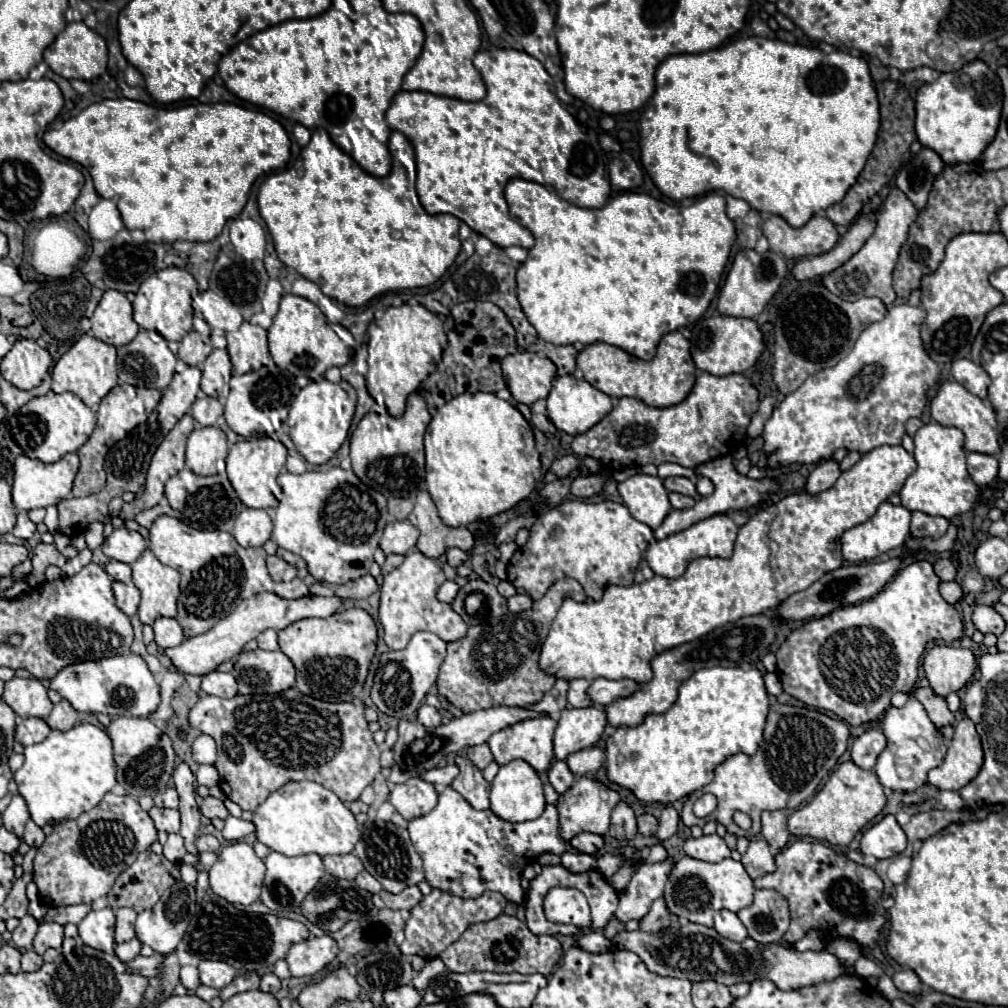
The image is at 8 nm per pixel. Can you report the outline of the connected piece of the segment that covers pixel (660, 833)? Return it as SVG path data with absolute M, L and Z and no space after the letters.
M667 805L665 809L663 809L663 813L661 813L661 819L659 819L659 829L657 829L657 839L659 841L665 841L665 839L669 839L669 837L673 837L675 833L677 833L677 823L679 823L679 813L671 807L671 805Z

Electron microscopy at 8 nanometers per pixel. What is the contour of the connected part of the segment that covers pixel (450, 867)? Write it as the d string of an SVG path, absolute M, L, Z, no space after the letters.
M445 787L439 793L437 807L417 819L409 821L409 835L415 851L423 859L425 881L447 893L469 899L479 897L485 891L501 893L507 901L517 905L523 903L521 871L541 853L551 851L563 855L567 851L567 841L559 833L559 815L555 805L547 805L543 815L525 821L509 823L499 819L491 809L473 809L455 789Z

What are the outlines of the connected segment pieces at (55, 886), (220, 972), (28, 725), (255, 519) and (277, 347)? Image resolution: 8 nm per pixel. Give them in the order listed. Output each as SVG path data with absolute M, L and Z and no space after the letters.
M107 793L95 809L81 813L75 821L53 827L53 833L37 851L33 883L51 907L93 903L99 897L107 897L117 875L121 875L137 855L155 841L157 829L149 813L129 795Z
M201 961L199 973L201 973L201 983L215 989L223 989L235 977L235 969L223 961Z
M29 717L29 719L19 719L17 721L17 729L15 729L15 739L27 747L33 743L41 743L47 735L49 735L51 727L37 717Z
M245 509L235 519L233 537L243 547L261 547L273 531L273 523L265 509Z
M283 295L281 307L273 325L269 327L269 353L277 367L291 371L293 375L305 375L313 381L323 379L327 367L341 367L351 359L355 340L348 329L327 322L321 309L297 295Z

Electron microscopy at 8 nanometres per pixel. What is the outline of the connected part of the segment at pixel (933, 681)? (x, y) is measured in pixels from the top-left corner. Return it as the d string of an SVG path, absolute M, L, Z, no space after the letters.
M935 645L931 651L927 651L923 669L933 693L947 697L951 691L965 687L977 669L977 661L969 649Z

